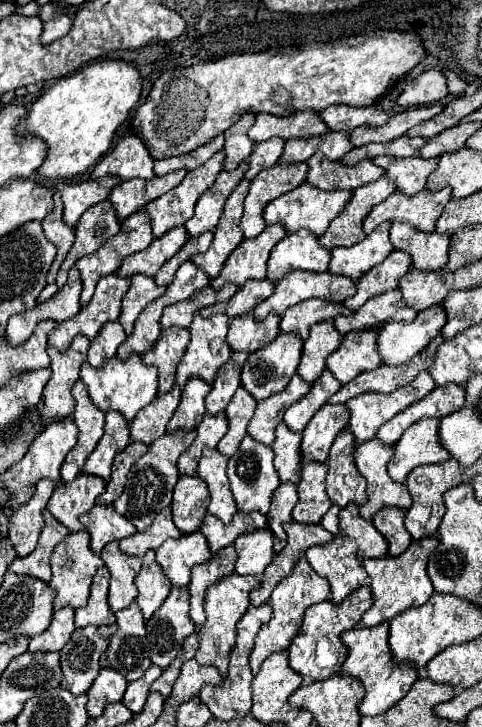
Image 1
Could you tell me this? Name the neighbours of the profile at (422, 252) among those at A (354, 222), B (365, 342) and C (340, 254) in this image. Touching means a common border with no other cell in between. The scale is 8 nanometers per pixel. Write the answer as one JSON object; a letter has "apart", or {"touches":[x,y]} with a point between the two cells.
{"A":"apart","B":"apart","C":{"touches":[389,236]}}

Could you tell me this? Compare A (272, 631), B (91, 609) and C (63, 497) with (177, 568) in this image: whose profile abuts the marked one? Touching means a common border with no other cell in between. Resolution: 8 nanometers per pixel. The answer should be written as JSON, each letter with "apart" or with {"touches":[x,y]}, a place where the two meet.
{"A":"apart","B":"apart","C":"apart"}

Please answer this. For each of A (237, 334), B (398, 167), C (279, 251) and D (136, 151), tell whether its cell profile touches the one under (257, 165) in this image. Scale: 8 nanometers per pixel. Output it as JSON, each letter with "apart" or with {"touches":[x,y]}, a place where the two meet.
{"A":"apart","B":"apart","C":"apart","D":"apart"}

